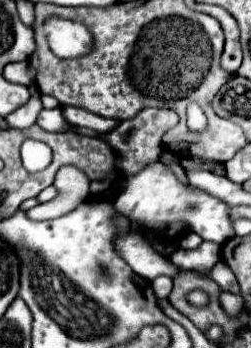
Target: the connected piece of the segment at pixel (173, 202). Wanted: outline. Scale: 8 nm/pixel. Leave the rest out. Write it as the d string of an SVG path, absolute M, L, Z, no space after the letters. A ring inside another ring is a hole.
M161 162L147 166L135 176L125 176L113 204L118 212L127 214L129 220L141 220L147 224L147 230L163 242L181 234L183 224L187 224L191 232L203 236L203 240L217 244L225 244L235 236L229 222L229 206L203 190L181 184Z

